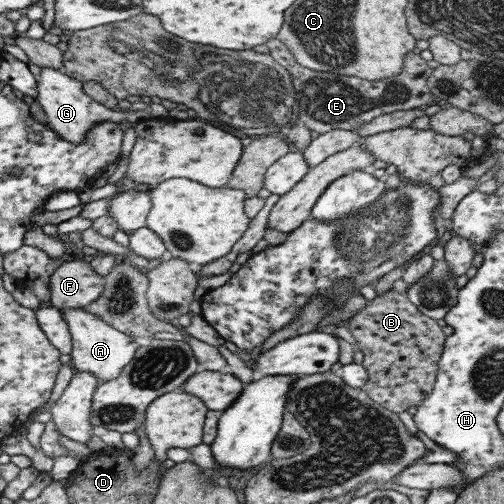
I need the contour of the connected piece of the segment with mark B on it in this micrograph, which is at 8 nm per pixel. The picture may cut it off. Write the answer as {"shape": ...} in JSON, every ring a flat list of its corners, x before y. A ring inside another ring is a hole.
{"shape":[[391,289,367,300,365,307,349,318,345,324,355,338,359,351,363,353,361,364,364,366,368,378,361,390,374,403,397,414,406,411,410,406,416,407,429,395,434,384,447,331,439,328,435,320,419,313,404,293]]}

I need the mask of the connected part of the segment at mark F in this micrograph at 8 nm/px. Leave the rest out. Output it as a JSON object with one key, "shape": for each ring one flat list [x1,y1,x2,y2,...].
{"shape":[[79,259,63,262,49,275,51,307,81,309,101,295,103,285,103,276,97,276,87,262]]}

